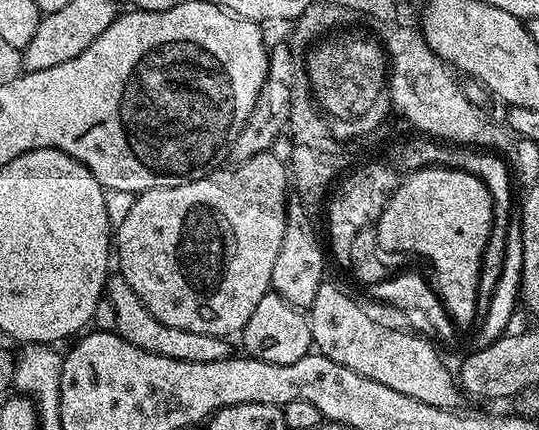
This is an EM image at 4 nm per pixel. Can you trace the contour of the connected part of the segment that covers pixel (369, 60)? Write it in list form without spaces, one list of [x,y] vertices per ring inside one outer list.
[[[352,31],[319,40],[304,59],[304,73],[309,77],[319,106],[327,115],[331,134],[337,140],[362,137],[376,130],[392,111],[389,60],[383,44],[377,38],[348,32]]]

